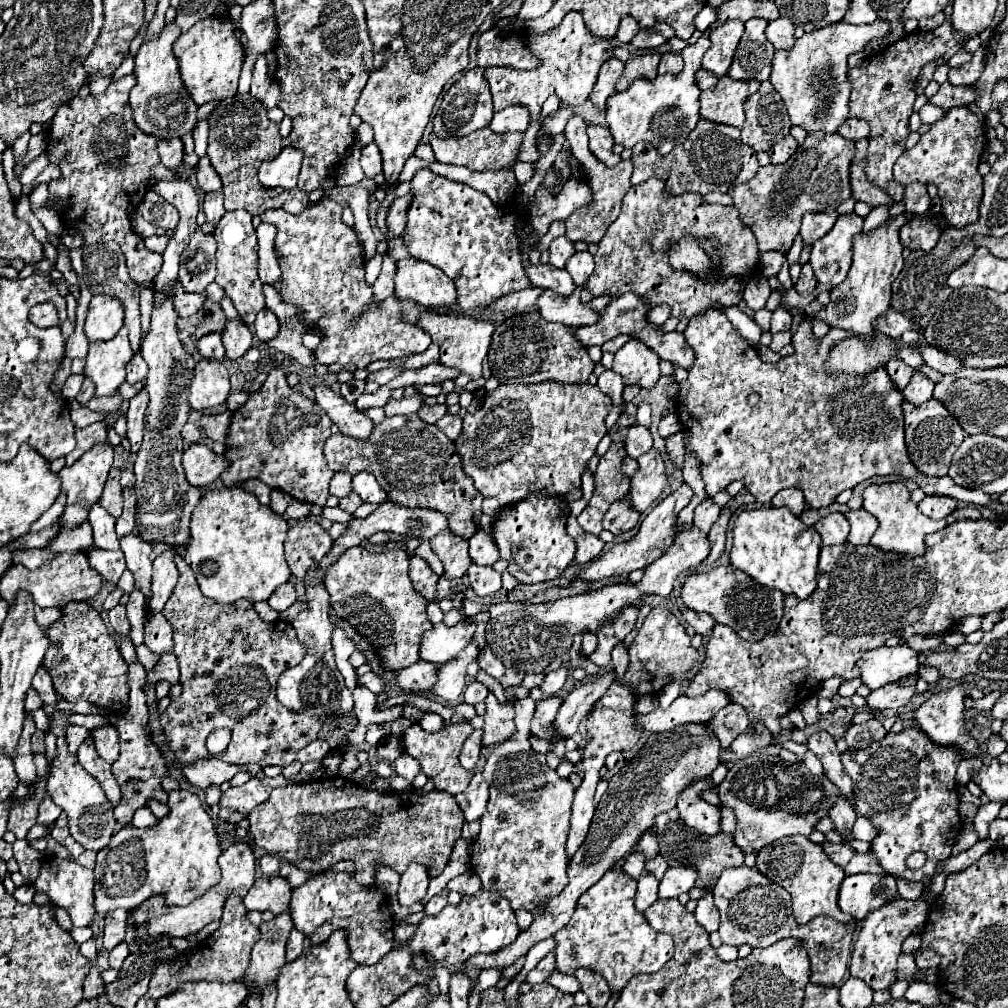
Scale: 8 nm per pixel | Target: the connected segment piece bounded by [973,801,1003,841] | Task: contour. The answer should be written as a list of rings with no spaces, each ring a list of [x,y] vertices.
[[[991,801],[987,805],[981,805],[977,815],[975,815],[975,821],[973,821],[973,827],[977,831],[977,837],[979,841],[985,841],[989,837],[989,825],[993,819],[997,819],[997,813],[1001,809],[1003,803],[997,803],[997,801]]]

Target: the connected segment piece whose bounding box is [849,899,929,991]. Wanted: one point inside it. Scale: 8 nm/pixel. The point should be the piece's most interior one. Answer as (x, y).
(875, 952)

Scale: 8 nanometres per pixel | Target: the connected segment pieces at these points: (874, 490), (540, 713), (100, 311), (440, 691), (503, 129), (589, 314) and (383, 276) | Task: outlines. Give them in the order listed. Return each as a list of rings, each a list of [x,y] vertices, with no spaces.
[[[885,483],[885,485],[869,485],[863,491],[863,509],[877,517],[879,529],[875,531],[871,543],[877,549],[903,553],[911,557],[921,557],[925,553],[925,535],[939,531],[941,527],[948,525],[947,521],[933,521],[927,515],[923,515],[915,503],[909,499],[909,489],[903,483]]]
[[[553,695],[553,697],[547,697],[547,699],[537,703],[537,709],[535,709],[535,715],[531,721],[531,733],[533,735],[543,737],[543,739],[555,735],[551,725],[553,725],[553,719],[555,719],[559,707],[561,707],[561,701],[563,701],[563,697]]]
[[[93,295],[87,319],[85,319],[85,335],[87,341],[109,341],[123,327],[123,305],[121,301],[107,295]]]
[[[469,643],[459,657],[453,661],[447,661],[445,665],[439,667],[439,681],[433,687],[433,693],[443,697],[447,703],[453,703],[459,699],[463,687],[465,687],[465,669],[467,665],[479,655],[479,649],[475,643]]]
[[[521,105],[505,107],[497,111],[489,125],[495,133],[509,133],[509,131],[525,131],[529,127],[529,111]]]
[[[543,289],[537,299],[537,309],[543,319],[573,329],[581,325],[591,325],[599,319],[595,311],[591,311],[585,303],[579,301],[579,291],[575,291],[571,297],[561,297],[551,289]]]
[[[387,255],[383,257],[383,269],[377,277],[377,281],[373,283],[373,295],[375,295],[375,301],[381,303],[383,299],[389,297],[389,293],[393,293],[393,277],[397,273],[397,267],[393,265],[393,259],[389,259]]]

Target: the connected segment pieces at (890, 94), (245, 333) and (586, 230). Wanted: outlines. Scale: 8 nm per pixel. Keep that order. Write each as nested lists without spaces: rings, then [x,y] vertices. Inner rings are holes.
[[[943,23],[935,31],[915,31],[899,39],[897,43],[889,45],[885,51],[869,55],[859,67],[849,69],[849,79],[853,81],[853,91],[849,99],[849,115],[861,117],[869,121],[871,135],[869,135],[869,153],[867,153],[867,167],[865,173],[873,185],[885,189],[893,203],[903,199],[903,185],[893,179],[893,165],[899,155],[905,151],[905,141],[909,131],[909,115],[913,113],[915,81],[919,69],[929,61],[935,61],[945,55],[953,45],[963,43],[965,35],[957,33],[949,23]]]
[[[227,321],[225,333],[223,333],[223,345],[225,345],[229,361],[241,359],[251,349],[251,345],[253,345],[251,341],[253,341],[253,333],[249,331],[249,327],[245,323]]]
[[[571,115],[565,127],[565,135],[569,135],[569,145],[571,151],[575,155],[575,159],[581,163],[581,169],[585,171],[585,177],[589,181],[589,187],[593,189],[593,201],[581,209],[577,209],[569,221],[571,221],[571,239],[573,241],[585,241],[585,243],[597,243],[605,229],[611,225],[613,219],[617,219],[619,211],[621,211],[621,199],[625,197],[625,193],[631,189],[631,171],[633,171],[633,163],[631,161],[621,161],[617,167],[609,169],[605,167],[601,161],[595,159],[595,155],[589,151],[589,143],[587,143],[587,125],[581,119],[581,115]]]

